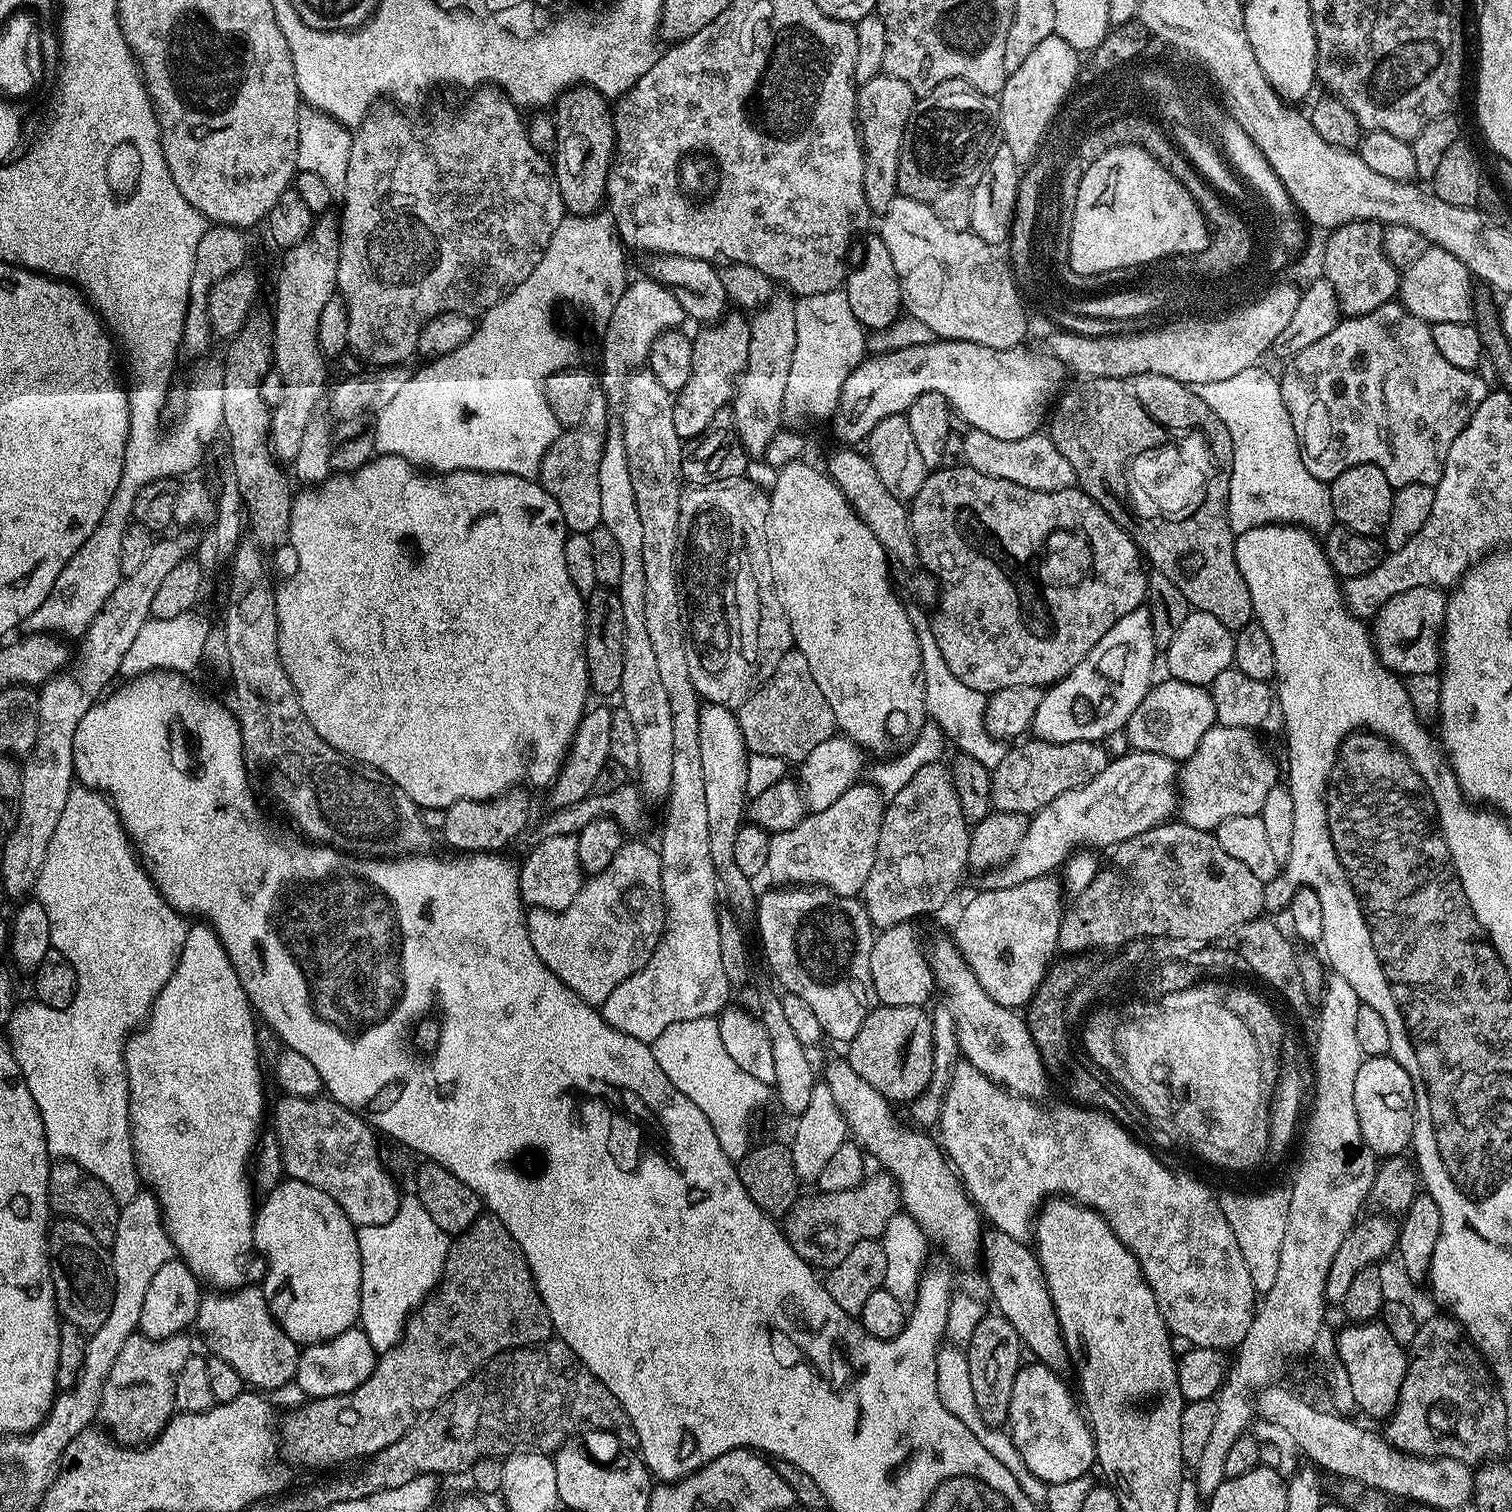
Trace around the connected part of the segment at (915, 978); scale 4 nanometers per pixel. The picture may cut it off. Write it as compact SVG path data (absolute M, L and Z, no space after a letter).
M909 922L883 929L873 939L870 950L870 966L867 979L871 991L881 1005L886 1008L894 1006L914 1006L924 1008L928 995L934 992L932 965L929 957L920 953L920 936L916 933L917 925Z

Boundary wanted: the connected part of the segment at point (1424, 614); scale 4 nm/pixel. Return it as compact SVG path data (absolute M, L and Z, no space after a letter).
M1414 586L1414 590L1394 594L1374 617L1374 643L1380 665L1401 678L1435 673L1440 667L1440 638L1447 605L1445 593L1430 586Z

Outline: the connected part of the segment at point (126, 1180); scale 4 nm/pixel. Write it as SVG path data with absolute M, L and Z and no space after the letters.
M74 786L70 790L70 798L66 798L66 806L62 810L62 818L58 818L58 827L54 829L54 838L50 838L50 850L46 850L46 862L42 862L42 874L38 874L34 896L39 900L42 910L46 910L46 918L50 918L52 947L57 948L68 959L70 966L74 966L76 993L70 1006L65 1008L51 1008L39 1002L21 1003L13 1011L6 1025L8 1043L12 1045L12 1053L18 1062L20 1073L24 1075L26 1086L40 1111L49 1157L56 1160L69 1160L82 1166L82 1170L98 1178L98 1182L102 1182L102 1186L110 1190L110 1194L117 1202L123 1202L134 1198L142 1188L140 1173L136 1171L136 1159L132 1153L132 1123L128 1117L128 1069L124 1066L124 1045L128 1043L128 1037L148 1019L152 1004L158 998L162 986L170 982L170 974L174 974L180 961L182 946L186 946L190 924L181 913L168 905L166 898L162 898L162 894L148 877L147 870L140 863L132 842L128 839L128 831L124 829L120 815L116 813L116 807L105 793L97 792L95 788Z

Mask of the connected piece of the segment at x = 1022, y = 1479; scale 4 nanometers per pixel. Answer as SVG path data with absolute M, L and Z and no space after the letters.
M941 1347L936 1356L936 1385L938 1386L938 1398L944 1396L942 1406L946 1406L946 1410L950 1410L950 1414L954 1414L954 1418L958 1418L958 1422L962 1422L962 1426L966 1426L966 1430L970 1430L970 1434L974 1434L974 1438L978 1438L978 1442L982 1442L982 1446L986 1446L986 1450L990 1450L990 1454L994 1454L994 1458L998 1458L998 1462L1002 1462L1002 1466L1006 1466L1006 1470L1010 1470L1010 1474L1014 1474L1022 1494L1026 1494L1026 1498L1030 1498L1030 1502L1034 1502L1037 1506L1044 1506L1047 1502L1049 1485L1045 1484L1043 1480L1039 1480L1024 1465L1007 1431L991 1428L986 1426L986 1422L982 1422L982 1418L978 1414L978 1404L974 1402L974 1389L970 1386L968 1357L959 1347Z

